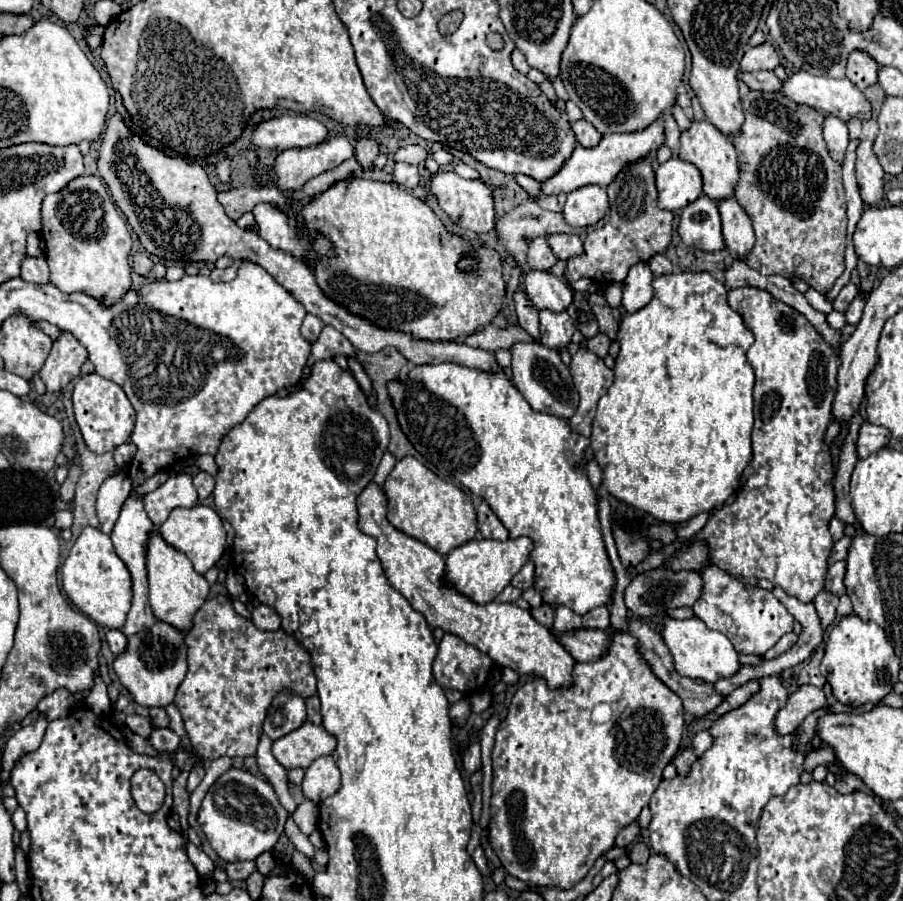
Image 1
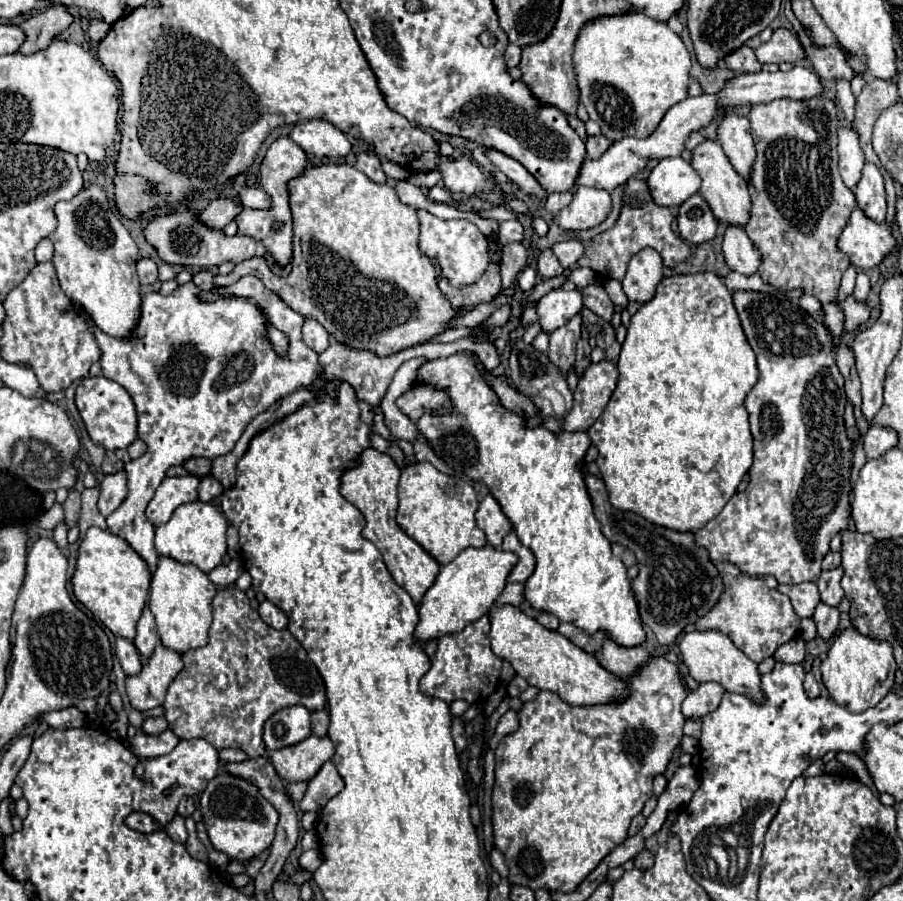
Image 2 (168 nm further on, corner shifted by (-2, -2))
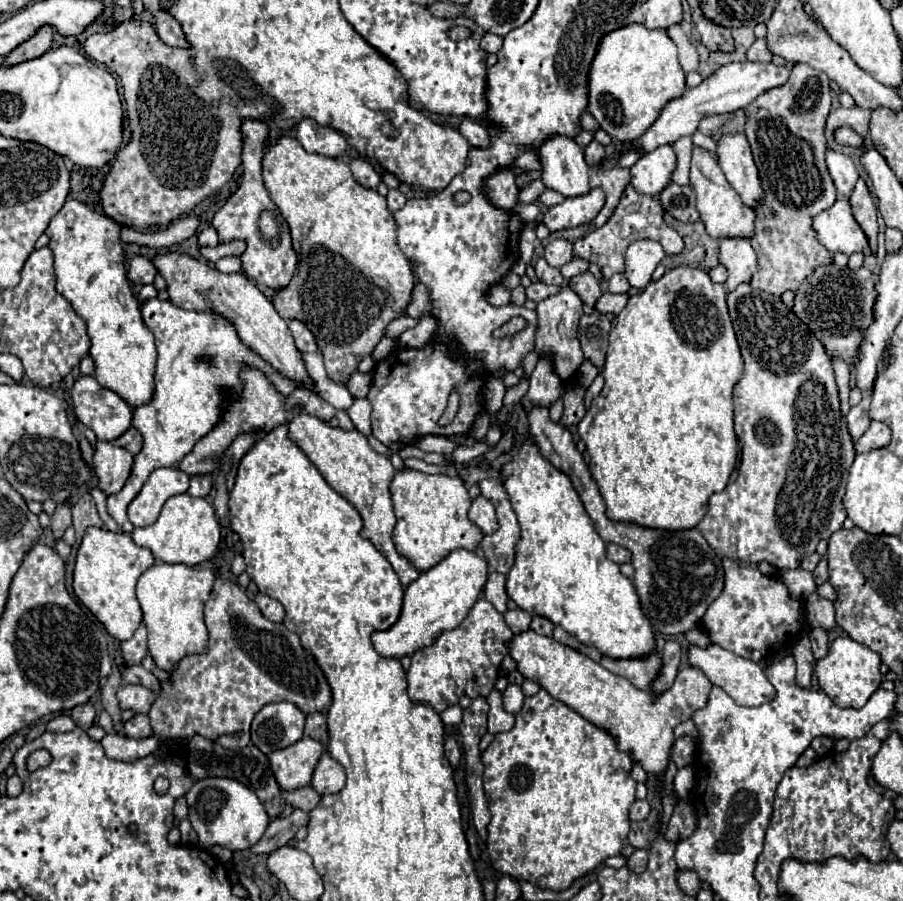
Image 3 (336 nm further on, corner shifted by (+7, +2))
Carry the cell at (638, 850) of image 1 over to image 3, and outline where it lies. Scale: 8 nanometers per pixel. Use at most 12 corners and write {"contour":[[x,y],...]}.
{"contour":[[635,850],[627,866],[641,874],[647,868],[649,852]]}

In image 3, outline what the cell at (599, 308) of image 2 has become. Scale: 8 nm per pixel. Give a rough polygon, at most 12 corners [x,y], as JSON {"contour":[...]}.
{"contour":[[587,270],[569,280],[569,288],[589,306],[601,296],[599,280]]}

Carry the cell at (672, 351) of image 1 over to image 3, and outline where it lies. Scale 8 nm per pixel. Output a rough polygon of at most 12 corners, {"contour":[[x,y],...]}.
{"contour":[[725,286],[631,296],[579,422],[607,518],[695,528],[737,464]]}

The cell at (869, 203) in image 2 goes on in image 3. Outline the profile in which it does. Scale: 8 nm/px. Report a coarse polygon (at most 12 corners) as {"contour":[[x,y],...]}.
{"contour":[[859,178],[851,198],[857,224],[877,254],[877,208]]}

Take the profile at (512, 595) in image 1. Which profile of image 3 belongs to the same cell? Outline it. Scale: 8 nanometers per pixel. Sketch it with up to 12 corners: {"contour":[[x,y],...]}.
{"contour":[[491,572],[483,596],[507,612],[505,576]]}

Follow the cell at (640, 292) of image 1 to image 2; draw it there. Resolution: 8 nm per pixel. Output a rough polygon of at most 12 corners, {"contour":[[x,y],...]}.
{"contour":[[644,248],[632,256],[622,288],[646,304],[662,280],[662,258]]}

